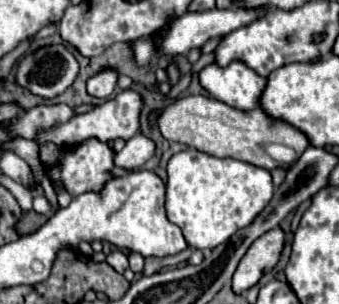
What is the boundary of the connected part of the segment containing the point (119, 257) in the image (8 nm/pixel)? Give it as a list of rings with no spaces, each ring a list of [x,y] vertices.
[[[116,249],[106,256],[106,262],[118,273],[123,274],[129,267],[128,258],[121,250]]]

